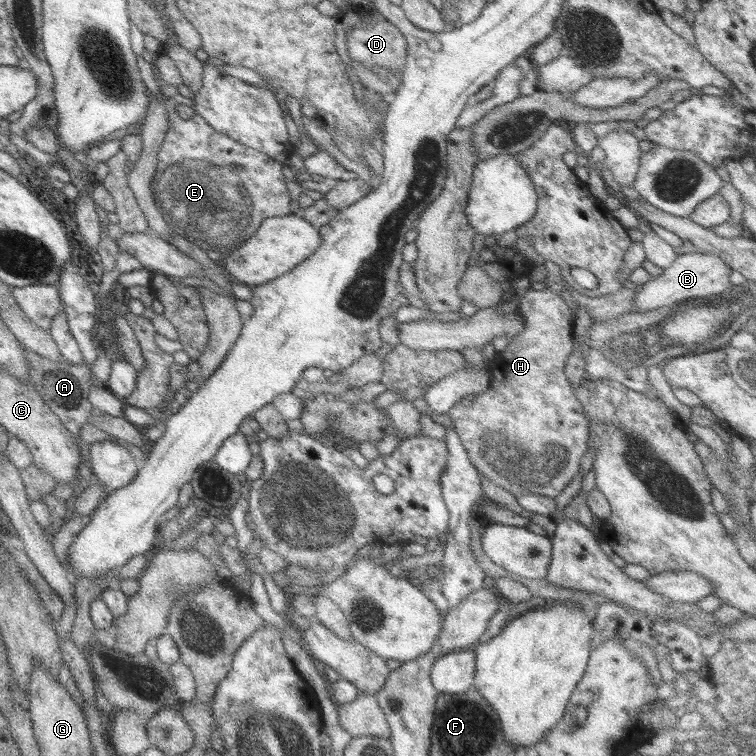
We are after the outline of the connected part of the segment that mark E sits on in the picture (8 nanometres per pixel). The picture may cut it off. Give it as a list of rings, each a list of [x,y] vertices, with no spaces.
[[[179,94],[164,99],[167,131],[149,190],[171,231],[204,251],[225,254],[247,240],[263,219],[291,214],[281,163],[215,132],[195,112],[187,120],[179,118],[175,105],[192,108],[191,99]]]

